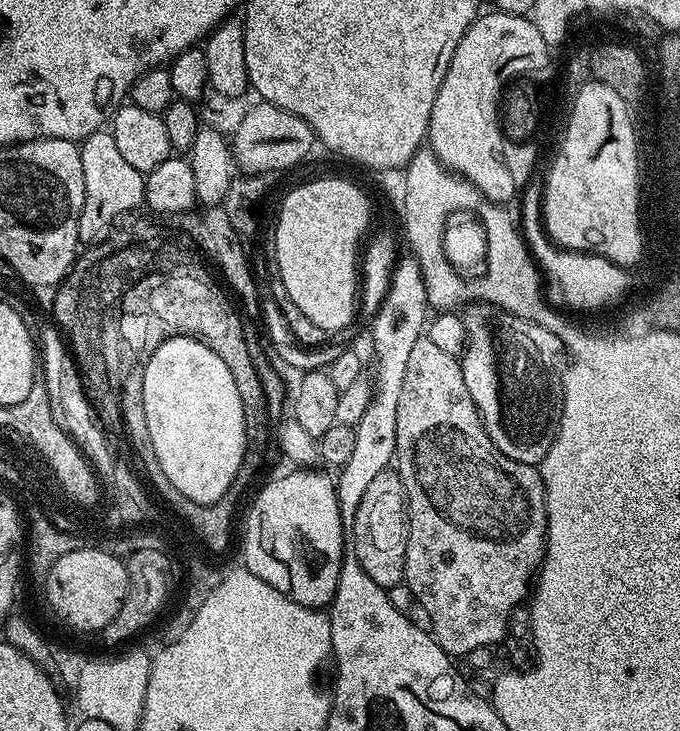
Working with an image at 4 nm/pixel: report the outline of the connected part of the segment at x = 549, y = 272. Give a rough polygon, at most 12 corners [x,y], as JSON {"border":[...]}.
{"border":[[539,195],[518,227],[557,309],[596,312],[630,291],[605,256],[557,246]]}

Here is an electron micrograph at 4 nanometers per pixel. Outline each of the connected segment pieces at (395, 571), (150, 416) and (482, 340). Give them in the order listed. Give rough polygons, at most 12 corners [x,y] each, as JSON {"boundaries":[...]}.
{"boundaries":[[[399,472],[378,474],[350,525],[366,574],[404,578],[408,501]],[[161,339],[142,402],[158,466],[197,506],[229,495],[248,428],[234,374]],[[469,303],[460,369],[490,442],[539,465],[560,339]]]}

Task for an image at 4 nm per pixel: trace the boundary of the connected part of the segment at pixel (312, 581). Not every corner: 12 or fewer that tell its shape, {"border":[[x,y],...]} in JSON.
{"border":[[290,470],[256,496],[243,567],[327,609],[346,555],[333,477]]}

